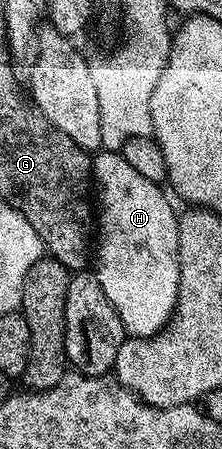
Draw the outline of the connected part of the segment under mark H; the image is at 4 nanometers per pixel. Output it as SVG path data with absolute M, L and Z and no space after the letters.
M97 152L92 157L92 172L98 186L99 237L94 261L100 266L95 266L96 278L98 283L102 283L102 291L106 291L106 299L110 299L114 311L118 311L125 334L153 337L172 320L180 291L177 210L172 210L167 195L160 190L163 188L157 182L146 179L135 167L126 163L123 152Z

